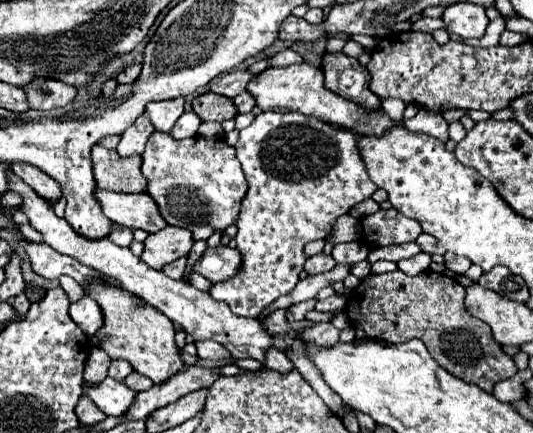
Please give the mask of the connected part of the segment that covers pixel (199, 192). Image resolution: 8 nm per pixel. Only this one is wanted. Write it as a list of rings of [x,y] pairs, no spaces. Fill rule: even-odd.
[[[152,133],[146,143],[146,151],[142,155],[142,175],[148,179],[146,193],[158,205],[160,215],[164,217],[166,225],[188,229],[194,241],[208,239],[216,231],[224,233],[226,227],[234,225],[240,213],[240,201],[244,199],[248,191],[248,185],[240,169],[240,163],[236,159],[234,147],[226,145],[222,139],[204,139],[200,135],[176,141],[168,137],[166,133]]]

